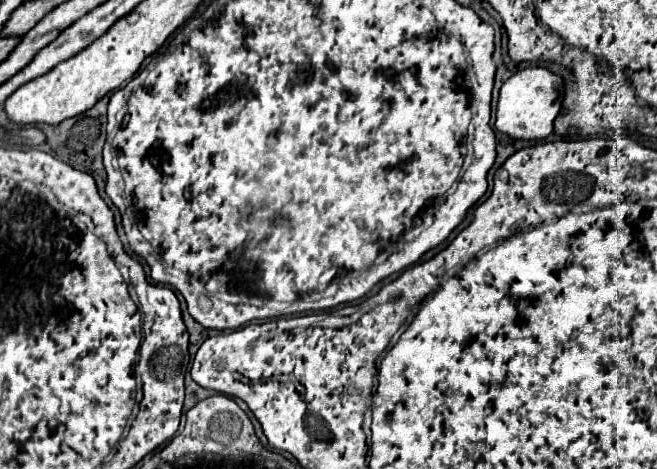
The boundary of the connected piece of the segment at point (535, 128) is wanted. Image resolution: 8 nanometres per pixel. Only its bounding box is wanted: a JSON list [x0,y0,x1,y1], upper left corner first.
[495,66,565,140]

